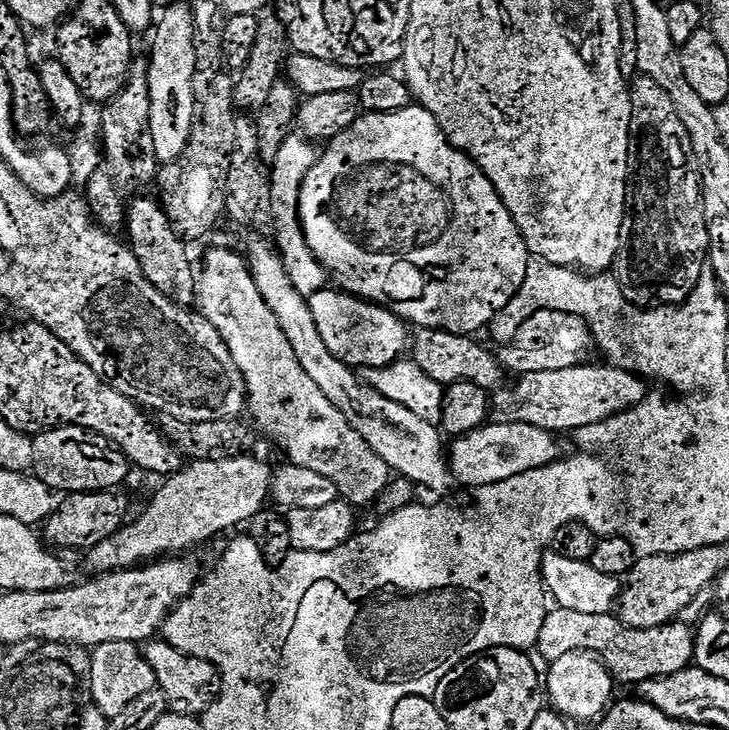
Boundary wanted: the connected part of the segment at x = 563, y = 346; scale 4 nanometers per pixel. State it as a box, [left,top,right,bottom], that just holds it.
[496,307,587,376]

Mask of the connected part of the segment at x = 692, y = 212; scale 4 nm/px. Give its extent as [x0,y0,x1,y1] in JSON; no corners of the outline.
[610,78,710,310]

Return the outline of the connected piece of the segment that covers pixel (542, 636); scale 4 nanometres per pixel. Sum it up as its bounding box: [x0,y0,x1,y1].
[537,608,695,686]

